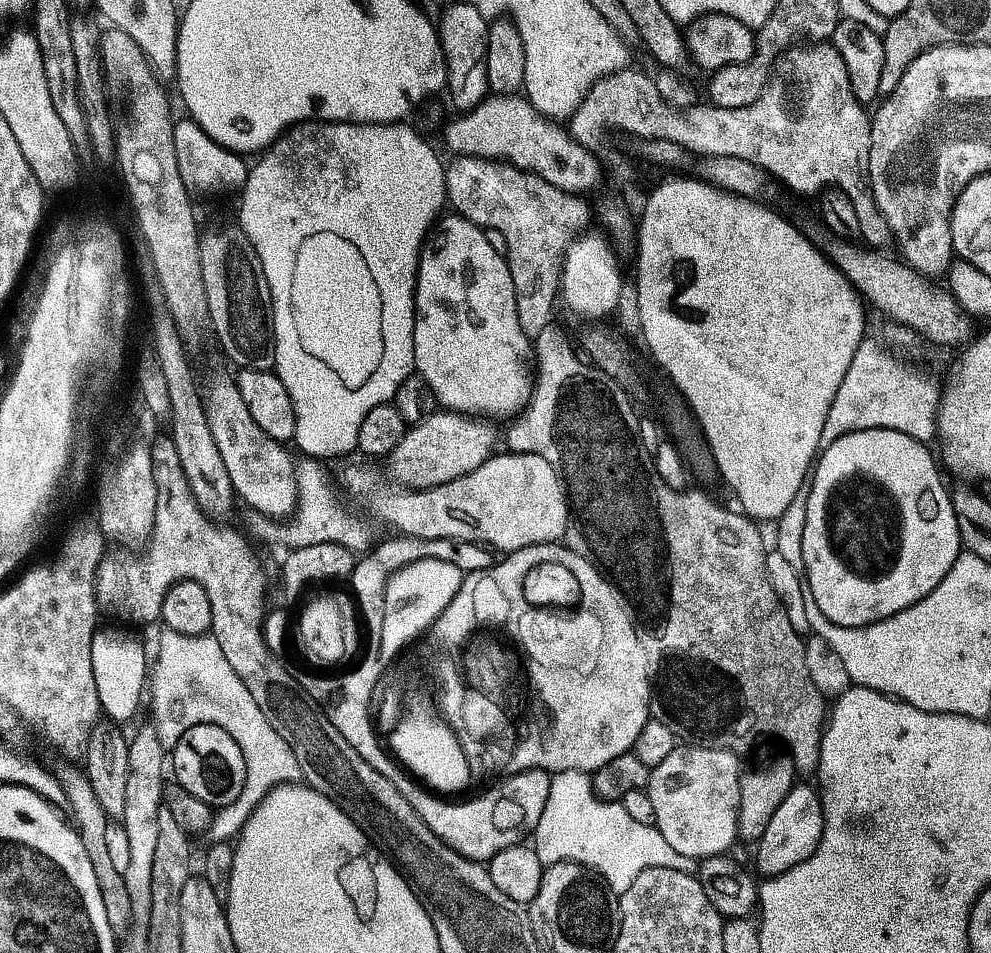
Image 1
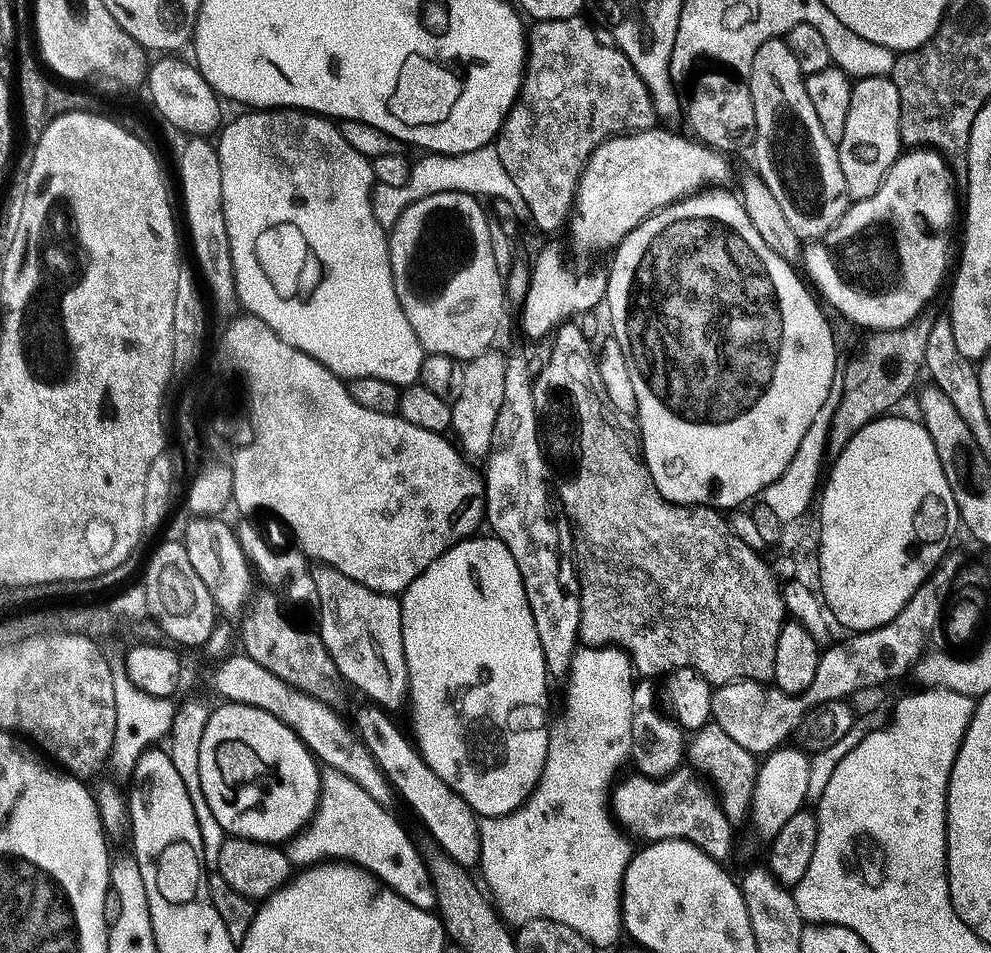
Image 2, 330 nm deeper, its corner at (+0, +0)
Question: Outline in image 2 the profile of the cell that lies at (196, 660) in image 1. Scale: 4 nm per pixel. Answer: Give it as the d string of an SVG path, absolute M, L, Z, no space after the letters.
M331 770L323 773L320 782L320 805L313 816L312 823L299 833L292 841L285 845L285 852L294 868L307 870L327 862L351 863L382 881L385 887L407 901L408 904L418 906L427 912L435 911L436 891L432 886L431 873L428 870L425 857L418 854L418 850L405 828L389 809L378 806L358 782L354 782L341 772Z

